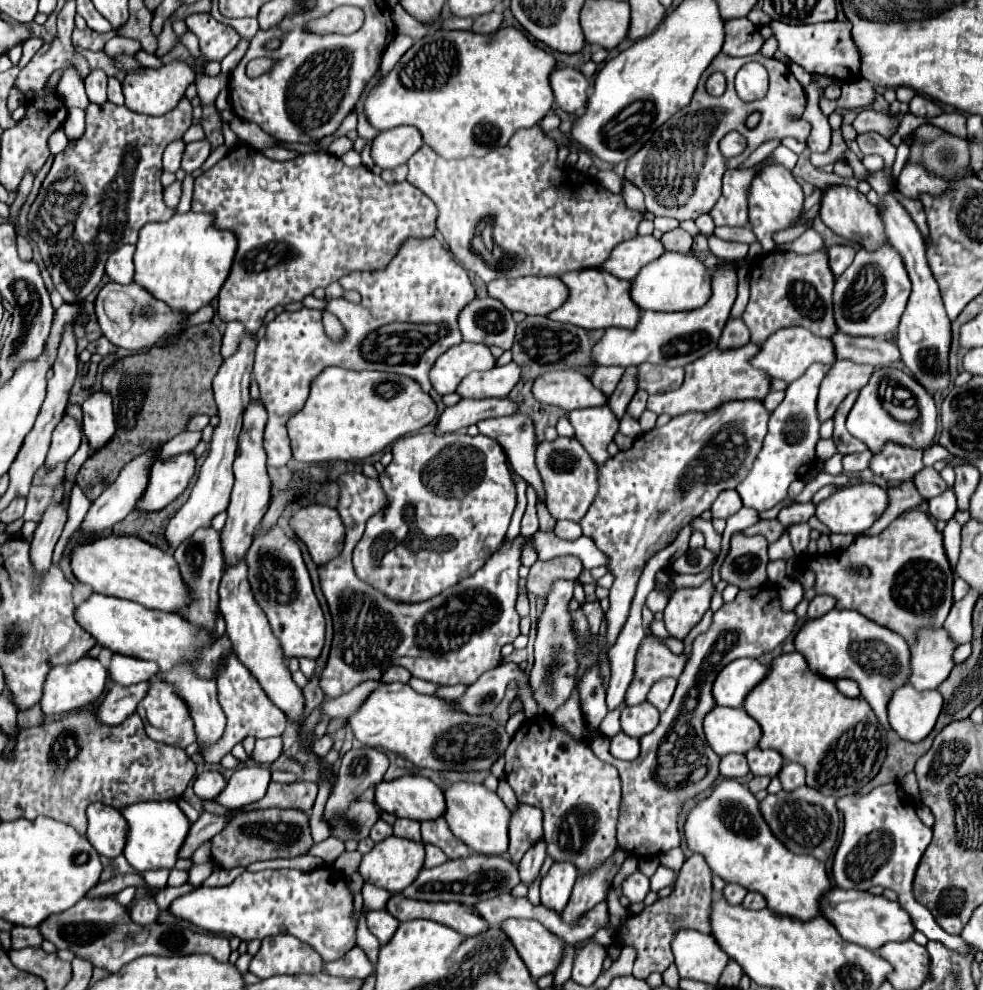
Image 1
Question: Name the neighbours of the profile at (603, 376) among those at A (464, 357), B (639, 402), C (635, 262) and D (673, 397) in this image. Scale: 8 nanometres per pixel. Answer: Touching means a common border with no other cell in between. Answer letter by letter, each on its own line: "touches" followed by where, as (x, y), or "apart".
A: apart
B: apart
C: apart
D: apart

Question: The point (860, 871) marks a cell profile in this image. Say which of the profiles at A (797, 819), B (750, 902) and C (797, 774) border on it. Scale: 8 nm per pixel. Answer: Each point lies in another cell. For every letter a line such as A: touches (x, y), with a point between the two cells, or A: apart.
A: touches (840, 826)
B: apart
C: apart

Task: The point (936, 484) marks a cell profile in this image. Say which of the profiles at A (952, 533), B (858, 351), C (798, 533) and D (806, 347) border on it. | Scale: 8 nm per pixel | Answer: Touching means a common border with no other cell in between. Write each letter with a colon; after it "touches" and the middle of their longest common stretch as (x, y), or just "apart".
A: apart
B: apart
C: apart
D: apart

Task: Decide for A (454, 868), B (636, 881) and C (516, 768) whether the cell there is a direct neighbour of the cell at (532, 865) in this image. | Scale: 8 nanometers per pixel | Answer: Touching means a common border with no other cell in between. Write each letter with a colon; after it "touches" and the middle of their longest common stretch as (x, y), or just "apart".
A: touches (519, 873)
B: apart
C: touches (546, 845)

